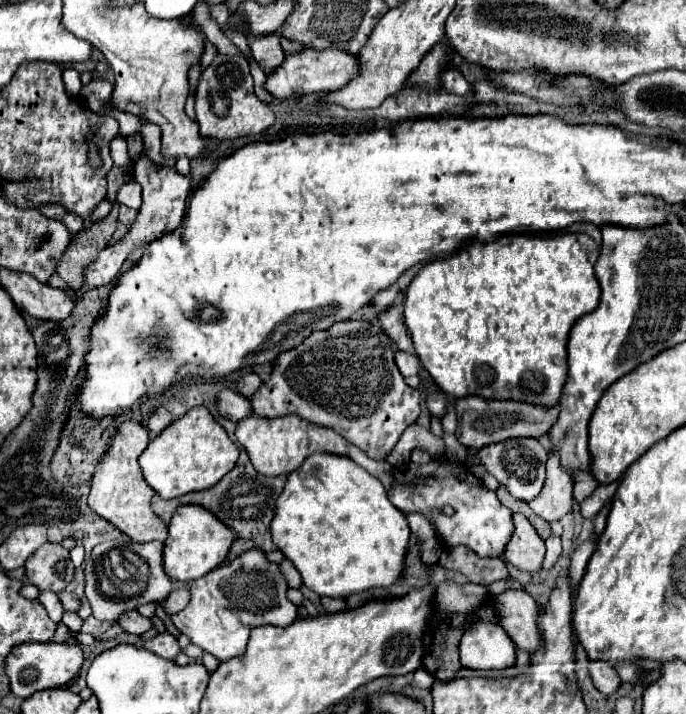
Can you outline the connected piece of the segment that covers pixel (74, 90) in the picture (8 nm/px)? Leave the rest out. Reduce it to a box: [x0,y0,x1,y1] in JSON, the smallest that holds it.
[63,69,81,99]

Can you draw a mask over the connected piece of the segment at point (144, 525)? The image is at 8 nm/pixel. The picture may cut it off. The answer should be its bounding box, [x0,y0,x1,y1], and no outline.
[89,421,167,543]

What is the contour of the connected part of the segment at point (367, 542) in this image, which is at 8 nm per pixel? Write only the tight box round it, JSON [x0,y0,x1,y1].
[271,453,411,599]

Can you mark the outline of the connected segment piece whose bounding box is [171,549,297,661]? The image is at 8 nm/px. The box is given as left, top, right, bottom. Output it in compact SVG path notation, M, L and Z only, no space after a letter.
M259 549L245 551L231 563L221 565L205 577L187 583L191 601L189 605L171 615L173 625L185 633L193 645L227 661L245 651L249 631L259 625L287 627L297 619L297 607L287 599L287 579L279 563L267 559Z

